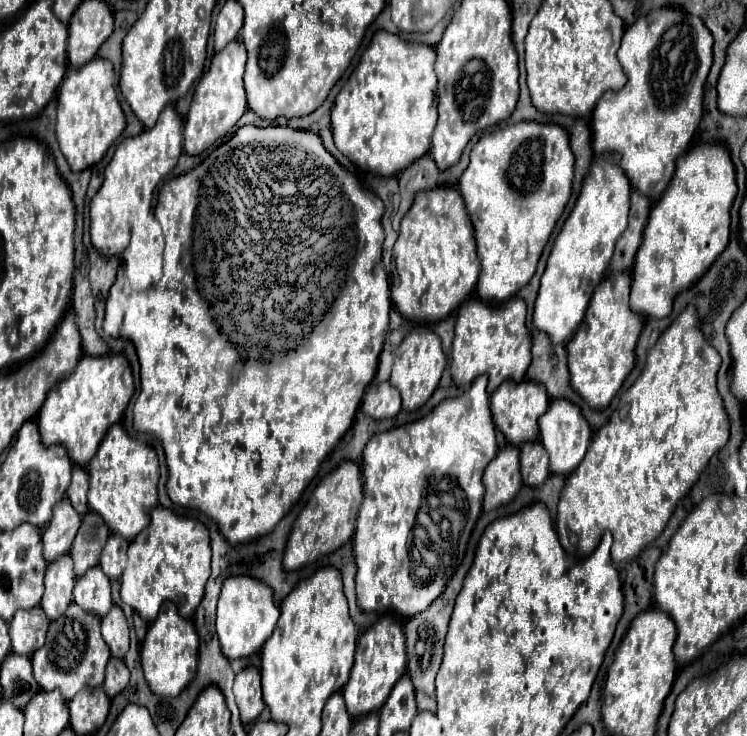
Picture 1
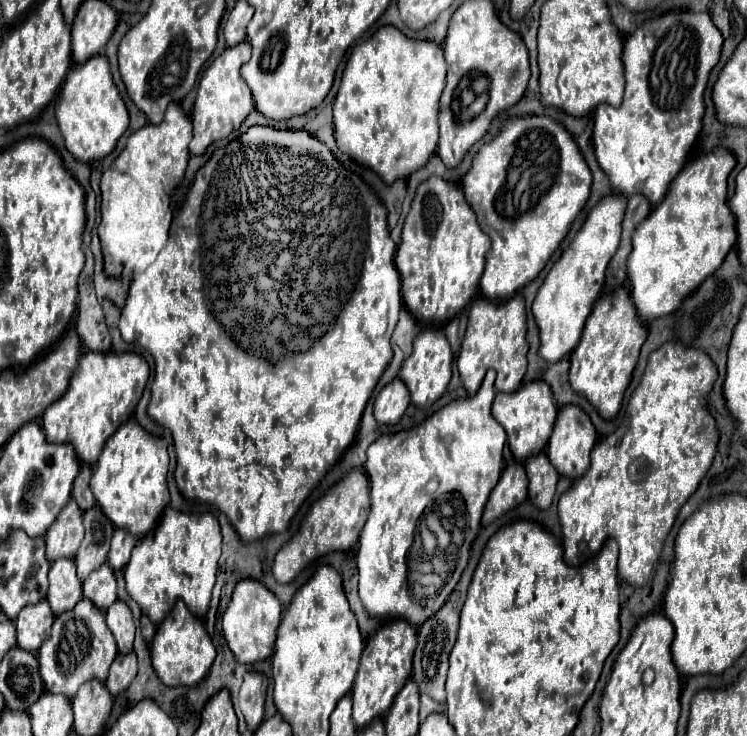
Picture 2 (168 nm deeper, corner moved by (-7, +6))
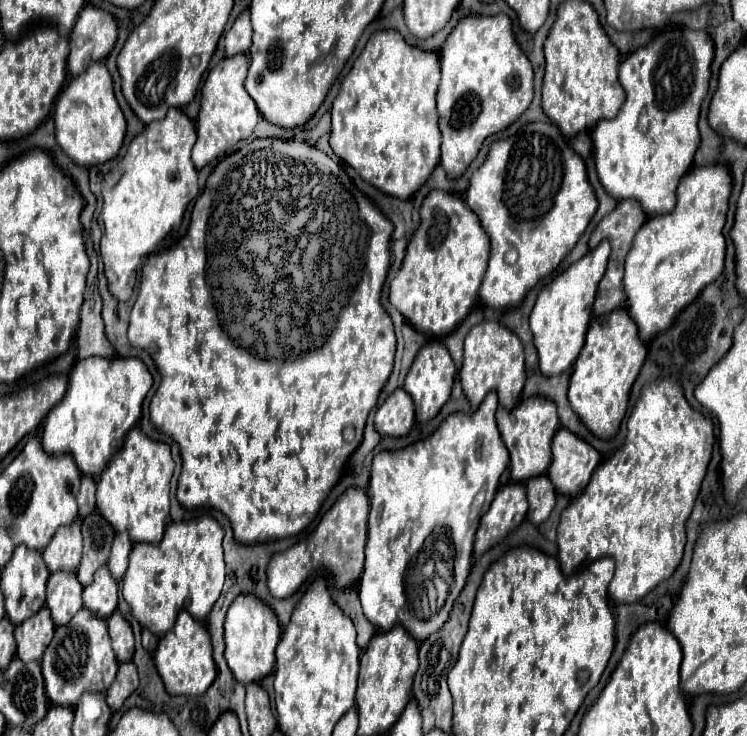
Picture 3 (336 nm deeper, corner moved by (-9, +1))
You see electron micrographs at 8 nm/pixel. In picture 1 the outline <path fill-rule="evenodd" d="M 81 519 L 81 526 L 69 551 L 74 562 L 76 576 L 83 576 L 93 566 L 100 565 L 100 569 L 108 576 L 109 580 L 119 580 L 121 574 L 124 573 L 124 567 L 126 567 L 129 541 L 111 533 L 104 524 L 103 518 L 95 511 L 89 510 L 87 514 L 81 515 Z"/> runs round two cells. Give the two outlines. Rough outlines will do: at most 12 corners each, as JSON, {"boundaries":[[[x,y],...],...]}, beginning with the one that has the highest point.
{"boundaries":[[[89,510],[69,551],[77,577],[99,565],[111,535]],[[114,533],[99,561],[109,580],[119,580],[127,563],[129,541]]]}

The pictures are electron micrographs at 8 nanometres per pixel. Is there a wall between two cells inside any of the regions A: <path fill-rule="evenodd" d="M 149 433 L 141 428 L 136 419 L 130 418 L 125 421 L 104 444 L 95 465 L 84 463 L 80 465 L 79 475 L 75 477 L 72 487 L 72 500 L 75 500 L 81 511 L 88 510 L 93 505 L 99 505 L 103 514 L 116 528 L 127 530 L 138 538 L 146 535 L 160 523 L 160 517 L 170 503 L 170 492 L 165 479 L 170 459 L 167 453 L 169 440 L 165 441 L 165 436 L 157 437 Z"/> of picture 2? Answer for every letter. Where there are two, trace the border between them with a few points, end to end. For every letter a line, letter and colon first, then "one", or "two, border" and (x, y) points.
A: two, border (92, 465), (89, 485), (96, 504)

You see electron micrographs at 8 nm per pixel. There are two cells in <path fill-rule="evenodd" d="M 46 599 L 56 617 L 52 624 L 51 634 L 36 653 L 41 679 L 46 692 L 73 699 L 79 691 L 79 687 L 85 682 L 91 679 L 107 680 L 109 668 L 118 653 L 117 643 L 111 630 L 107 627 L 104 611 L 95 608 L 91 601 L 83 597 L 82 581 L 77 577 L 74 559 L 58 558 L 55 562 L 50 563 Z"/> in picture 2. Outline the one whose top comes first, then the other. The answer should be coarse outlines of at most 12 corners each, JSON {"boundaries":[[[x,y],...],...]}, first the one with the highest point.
{"boundaries":[[[74,559],[50,563],[46,599],[53,615],[82,597]],[[82,597],[36,653],[45,691],[107,680],[117,643]]]}

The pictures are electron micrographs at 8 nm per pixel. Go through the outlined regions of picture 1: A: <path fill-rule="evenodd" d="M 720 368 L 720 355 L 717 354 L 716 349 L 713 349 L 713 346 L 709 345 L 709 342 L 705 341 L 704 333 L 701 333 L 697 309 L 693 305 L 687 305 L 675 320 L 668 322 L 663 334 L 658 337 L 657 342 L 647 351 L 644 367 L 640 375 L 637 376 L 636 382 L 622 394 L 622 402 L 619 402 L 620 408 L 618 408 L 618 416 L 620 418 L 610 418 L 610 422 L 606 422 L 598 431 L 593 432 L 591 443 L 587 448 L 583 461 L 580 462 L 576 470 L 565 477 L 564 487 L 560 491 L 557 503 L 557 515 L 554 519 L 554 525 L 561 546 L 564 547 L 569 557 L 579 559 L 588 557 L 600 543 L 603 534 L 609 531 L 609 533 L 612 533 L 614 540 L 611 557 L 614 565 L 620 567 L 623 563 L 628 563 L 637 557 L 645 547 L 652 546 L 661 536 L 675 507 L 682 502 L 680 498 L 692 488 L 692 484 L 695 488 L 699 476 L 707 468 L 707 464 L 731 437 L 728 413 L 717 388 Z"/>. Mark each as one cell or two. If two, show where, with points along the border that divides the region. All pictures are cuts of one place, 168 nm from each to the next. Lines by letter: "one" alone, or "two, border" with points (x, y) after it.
A: one

